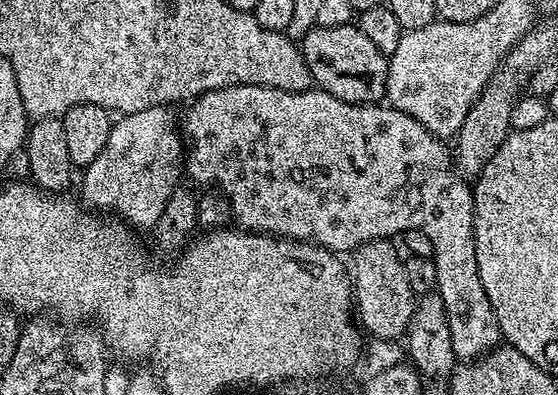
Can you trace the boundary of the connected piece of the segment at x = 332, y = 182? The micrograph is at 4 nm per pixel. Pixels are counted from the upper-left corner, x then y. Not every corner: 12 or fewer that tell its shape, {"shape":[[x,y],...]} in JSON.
{"shape":[[201,93],[186,173],[337,255],[422,231],[450,339],[501,344],[473,186],[418,119]]}

